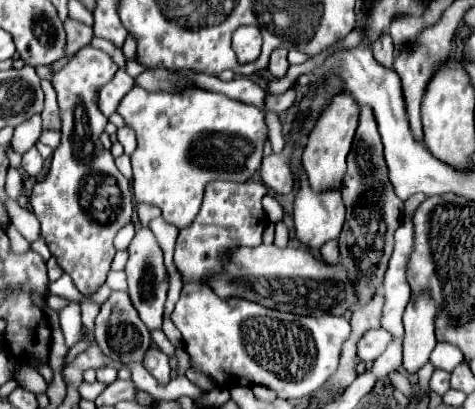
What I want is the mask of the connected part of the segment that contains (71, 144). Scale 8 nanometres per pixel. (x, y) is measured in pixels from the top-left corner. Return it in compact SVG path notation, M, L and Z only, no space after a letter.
M85 46L77 52L77 56L59 72L53 74L53 88L57 90L63 128L61 128L61 146L51 156L49 172L43 180L39 180L29 196L29 204L33 214L37 216L41 224L41 236L45 238L51 254L57 258L59 266L73 278L73 284L83 294L83 298L89 298L107 278L107 272L111 268L115 246L113 238L125 224L133 218L133 192L129 180L117 170L115 158L109 150L103 148L99 136L105 130L107 118L97 108L97 96L99 90L111 82L111 78L117 72L117 64L103 52L93 46Z

